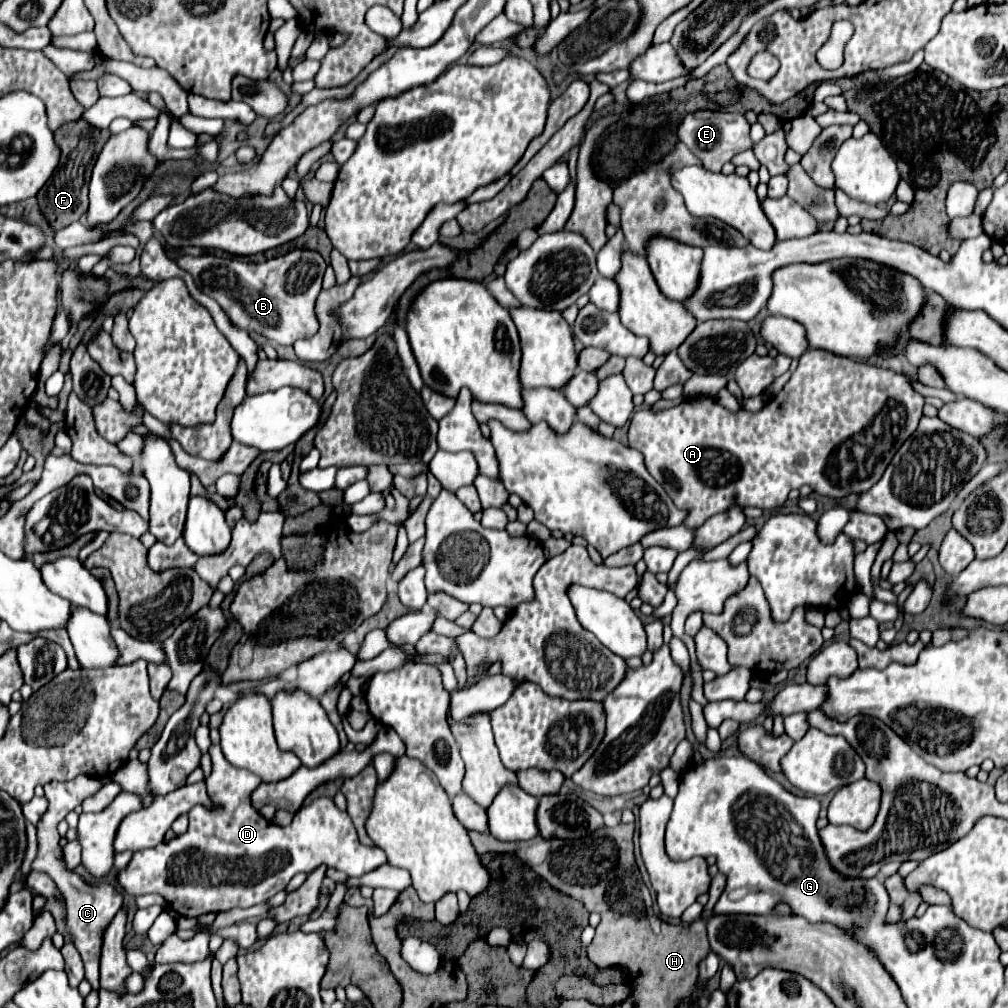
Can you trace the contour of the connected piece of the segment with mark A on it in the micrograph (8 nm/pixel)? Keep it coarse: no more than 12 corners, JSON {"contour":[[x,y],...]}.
{"contour":[[807,351],[759,413],[631,417],[697,529],[871,489],[917,429],[901,373]]}

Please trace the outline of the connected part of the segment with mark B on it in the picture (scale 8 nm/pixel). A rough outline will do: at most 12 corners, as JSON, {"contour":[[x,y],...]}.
{"contour":[[295,249],[263,263],[187,255],[231,321],[279,345],[317,333],[327,267]]}

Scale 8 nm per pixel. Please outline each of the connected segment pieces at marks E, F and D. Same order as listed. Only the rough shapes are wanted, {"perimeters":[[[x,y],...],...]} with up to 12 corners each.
{"perimeters":[[[697,111],[677,137],[713,173],[753,147],[743,115]],[[83,117],[55,131],[61,163],[37,193],[55,231],[87,211],[109,129]],[[211,745],[215,809],[117,873],[179,915],[247,909],[321,863],[387,861],[331,799],[305,829],[251,805],[261,779]]]}

